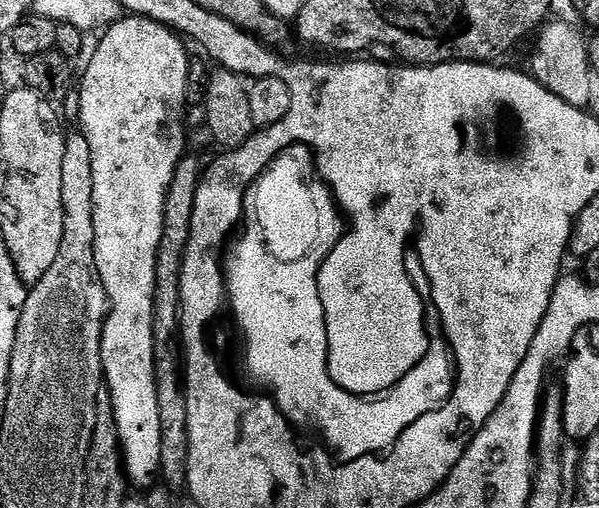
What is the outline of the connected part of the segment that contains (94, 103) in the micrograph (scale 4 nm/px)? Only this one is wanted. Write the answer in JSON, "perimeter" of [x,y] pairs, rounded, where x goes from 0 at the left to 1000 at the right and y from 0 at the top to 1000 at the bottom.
{"perimeter":[[[199,33],[197,41],[189,45],[189,49],[185,49],[172,67],[177,69],[165,79],[164,93],[159,94],[157,108],[152,110],[150,124],[144,130],[144,148],[140,148],[139,154],[135,148],[134,154],[134,169],[137,161],[137,248],[134,248],[134,256],[135,262],[142,264],[147,283],[154,291],[154,362],[157,364],[154,370],[154,402],[157,404],[157,439],[160,441],[160,480],[157,482],[157,494],[160,496],[160,528],[164,530],[167,551],[177,569],[177,585],[184,589],[184,606],[177,620],[177,636],[170,648],[170,732],[174,738],[175,766],[182,768],[184,785],[190,797],[190,825],[194,827],[194,843],[197,844],[197,864],[204,876],[204,913],[207,919],[207,931],[222,955],[225,949],[230,957],[244,957],[242,961],[250,961],[259,955],[260,943],[267,933],[267,803],[260,795],[260,756],[257,754],[257,561],[260,559],[260,496],[267,488],[267,465],[270,463],[270,451],[274,449],[274,394],[277,392],[277,380],[280,378],[280,362],[287,362],[290,333],[295,331],[297,319],[307,307],[309,295],[304,293],[309,291],[311,280],[314,287],[314,264],[309,264],[309,260],[304,258],[304,217],[309,219],[312,215],[311,159],[314,157],[314,126],[317,124],[319,108],[316,104],[311,106],[312,85],[306,81],[297,67],[290,65],[289,59],[237,33]]]}

